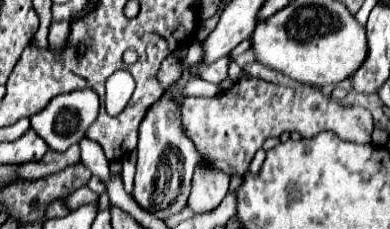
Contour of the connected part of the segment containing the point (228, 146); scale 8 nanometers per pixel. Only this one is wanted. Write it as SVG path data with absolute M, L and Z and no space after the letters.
M242 78L212 98L190 96L182 100L180 118L182 130L194 142L200 160L228 176L244 176L264 140L282 132L300 132L304 138L310 138L322 130L332 130L342 140L368 144L374 128L372 114L366 108L342 106L326 98L318 86L304 84L300 88L288 88L258 78Z

